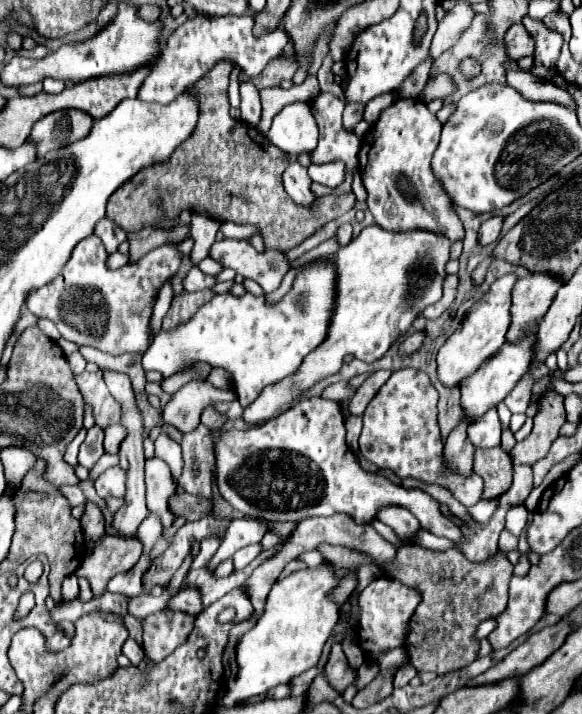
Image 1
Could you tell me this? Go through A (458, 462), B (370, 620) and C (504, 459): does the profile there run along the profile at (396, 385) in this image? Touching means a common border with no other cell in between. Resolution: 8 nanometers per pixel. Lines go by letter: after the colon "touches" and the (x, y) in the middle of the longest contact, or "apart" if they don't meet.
A: touches (448, 466)
B: apart
C: touches (482, 481)

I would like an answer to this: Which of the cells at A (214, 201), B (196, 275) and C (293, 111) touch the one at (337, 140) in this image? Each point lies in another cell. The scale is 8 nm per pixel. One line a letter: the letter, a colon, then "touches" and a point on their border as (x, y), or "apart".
A: touches (343, 193)
B: apart
C: touches (316, 125)

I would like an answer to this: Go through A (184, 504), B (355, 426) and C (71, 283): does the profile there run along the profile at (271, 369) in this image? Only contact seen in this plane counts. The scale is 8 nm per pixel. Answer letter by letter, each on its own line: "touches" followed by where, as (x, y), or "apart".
A: apart
B: apart
C: touches (149, 347)

